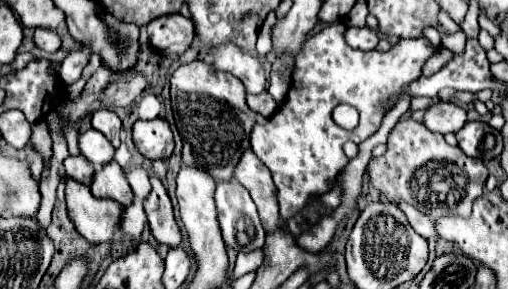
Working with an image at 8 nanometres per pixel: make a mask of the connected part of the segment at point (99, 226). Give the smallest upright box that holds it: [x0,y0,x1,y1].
[65,177,123,243]

